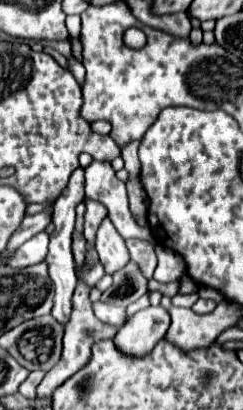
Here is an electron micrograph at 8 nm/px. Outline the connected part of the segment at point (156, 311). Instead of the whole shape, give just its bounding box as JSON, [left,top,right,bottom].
[115,306,169,356]

